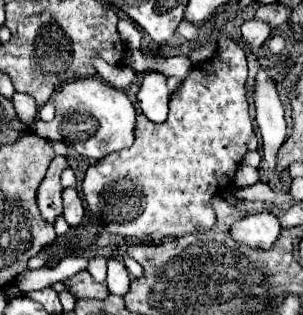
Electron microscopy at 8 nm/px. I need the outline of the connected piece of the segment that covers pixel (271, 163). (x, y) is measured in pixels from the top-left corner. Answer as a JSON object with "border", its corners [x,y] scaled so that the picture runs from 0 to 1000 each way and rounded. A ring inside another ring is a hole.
{"border":[[[868,219],[842,251],[842,333],[848,333],[848,403],[868,441],[868,511],[888,549],[908,549],[914,479],[947,441],[947,384],[941,346],[921,321],[908,257]]]}

